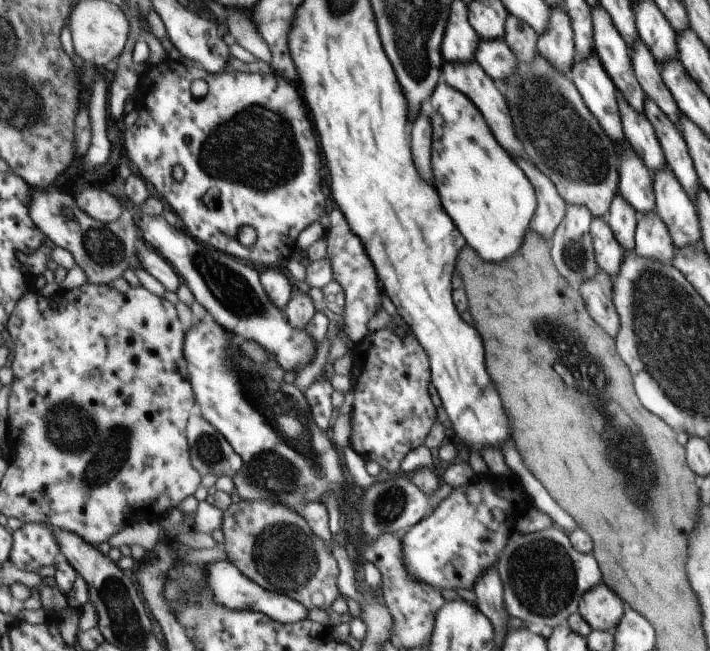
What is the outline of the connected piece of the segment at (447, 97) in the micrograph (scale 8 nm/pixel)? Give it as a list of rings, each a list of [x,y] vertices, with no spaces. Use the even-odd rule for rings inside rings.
[[[446,83],[435,86],[429,98],[426,112],[431,124],[430,166],[432,184],[439,190],[439,198],[443,198],[443,210],[451,214],[451,222],[459,228],[459,232],[482,259],[501,262],[509,258],[521,248],[523,234],[535,210],[536,198],[532,184],[517,168],[515,161],[495,140],[488,123],[477,107],[460,91],[449,87]]]

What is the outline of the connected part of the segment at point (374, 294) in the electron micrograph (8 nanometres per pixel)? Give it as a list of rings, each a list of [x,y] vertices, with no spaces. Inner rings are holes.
[[[339,210],[329,212],[329,224],[331,226],[325,235],[326,258],[329,260],[332,279],[341,286],[344,294],[344,306],[343,312],[341,312],[342,331],[353,344],[357,344],[369,333],[366,326],[367,320],[374,316],[380,306],[381,298],[379,288],[377,288],[377,276],[375,276],[375,270],[373,270],[369,258],[365,256],[361,242],[351,234],[351,230]]]

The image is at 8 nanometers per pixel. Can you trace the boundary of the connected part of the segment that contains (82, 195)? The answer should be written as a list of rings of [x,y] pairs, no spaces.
[[[89,188],[79,192],[75,195],[75,201],[81,210],[85,210],[87,214],[105,224],[119,220],[123,214],[121,202],[109,192],[99,188]]]

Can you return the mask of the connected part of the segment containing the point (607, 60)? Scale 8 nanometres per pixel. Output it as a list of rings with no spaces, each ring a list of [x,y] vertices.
[[[595,5],[590,11],[592,16],[592,48],[598,56],[603,70],[608,74],[623,98],[638,113],[645,116],[643,111],[645,96],[631,68],[628,46],[601,5]]]

